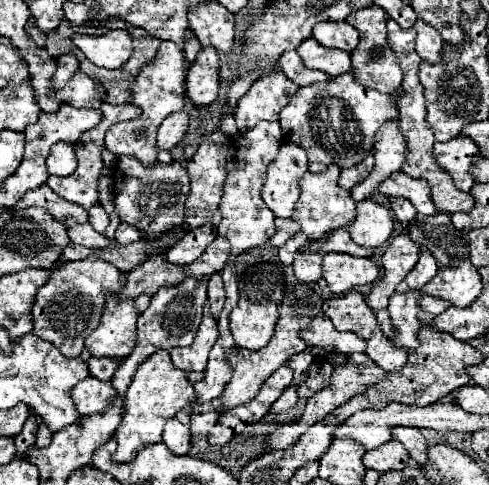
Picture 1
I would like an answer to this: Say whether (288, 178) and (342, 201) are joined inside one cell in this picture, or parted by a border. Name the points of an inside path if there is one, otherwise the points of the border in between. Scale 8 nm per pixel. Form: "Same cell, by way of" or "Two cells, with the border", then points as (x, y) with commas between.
Two cells, with the border (292, 217), (292, 214), (296, 209), (301, 194), (299, 181), (302, 179), (302, 176), (304, 176), (304, 174), (306, 174), (306, 172), (309, 171)

